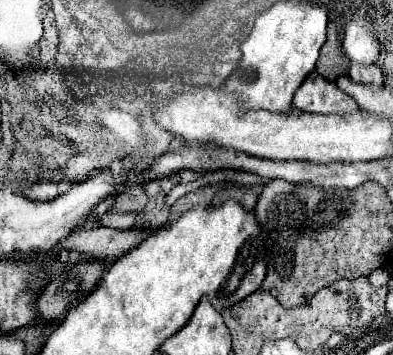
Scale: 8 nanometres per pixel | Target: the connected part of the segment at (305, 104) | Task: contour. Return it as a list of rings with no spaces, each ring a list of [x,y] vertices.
[[[312,72],[296,90],[292,106],[310,114],[348,114],[358,110],[356,102],[348,94],[338,90],[336,84],[326,82],[316,72]]]

